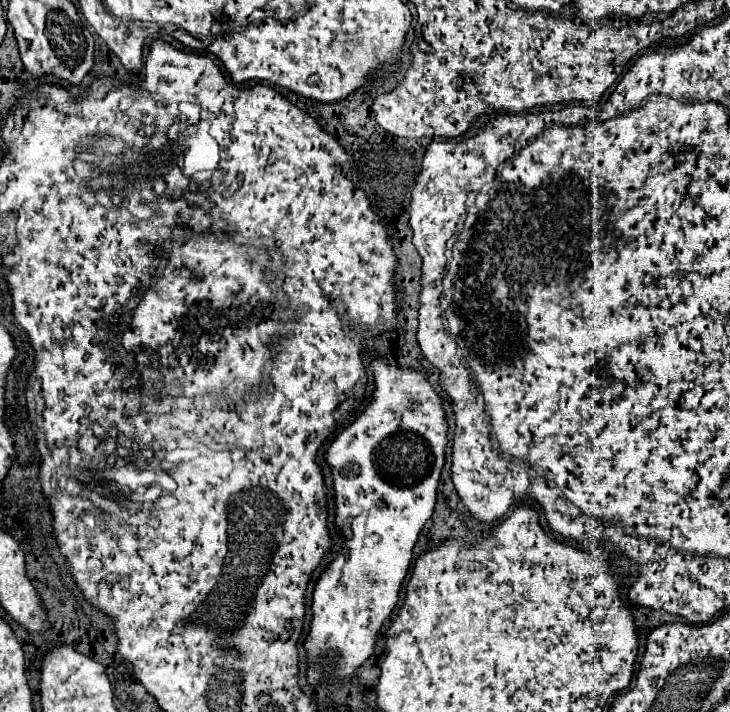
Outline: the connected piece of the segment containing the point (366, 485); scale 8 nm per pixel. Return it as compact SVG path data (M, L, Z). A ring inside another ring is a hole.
M374 360L370 368L376 380L374 400L354 424L350 424L340 436L336 436L336 440L326 450L326 462L332 466L334 476L336 524L340 530L346 530L342 532L346 538L346 548L320 576L314 590L314 618L310 636L306 640L310 684L318 684L322 680L322 672L312 668L316 658L322 654L340 652L340 656L336 658L334 676L352 676L354 670L372 654L376 634L398 602L398 590L410 568L412 548L418 540L418 534L434 512L436 488L444 466L448 424L444 418L440 396L428 384L428 380L416 370L386 366L380 360Z

